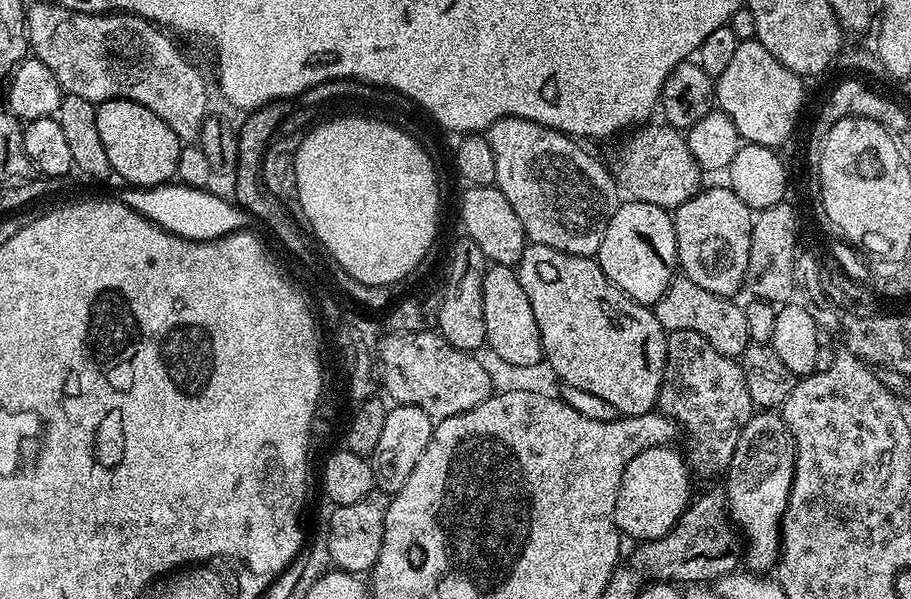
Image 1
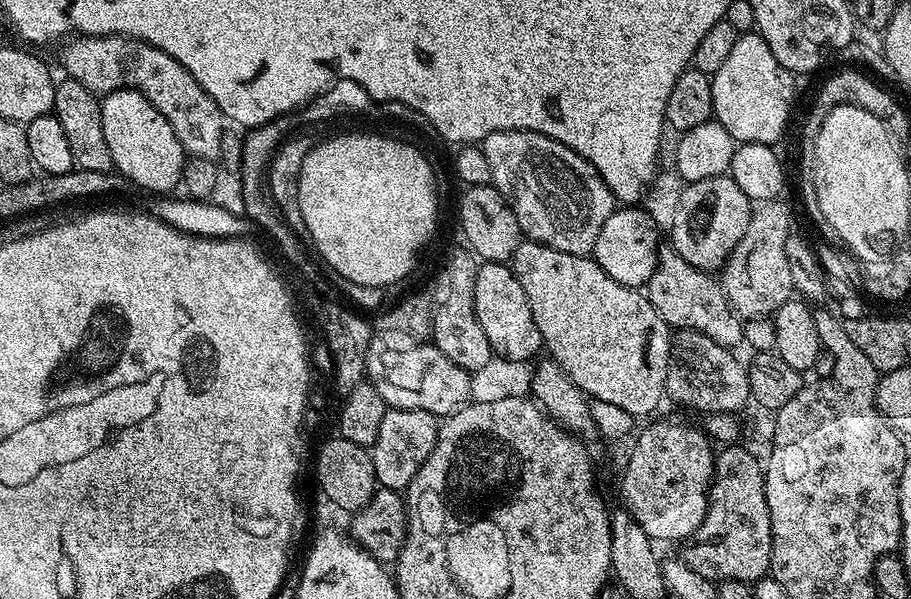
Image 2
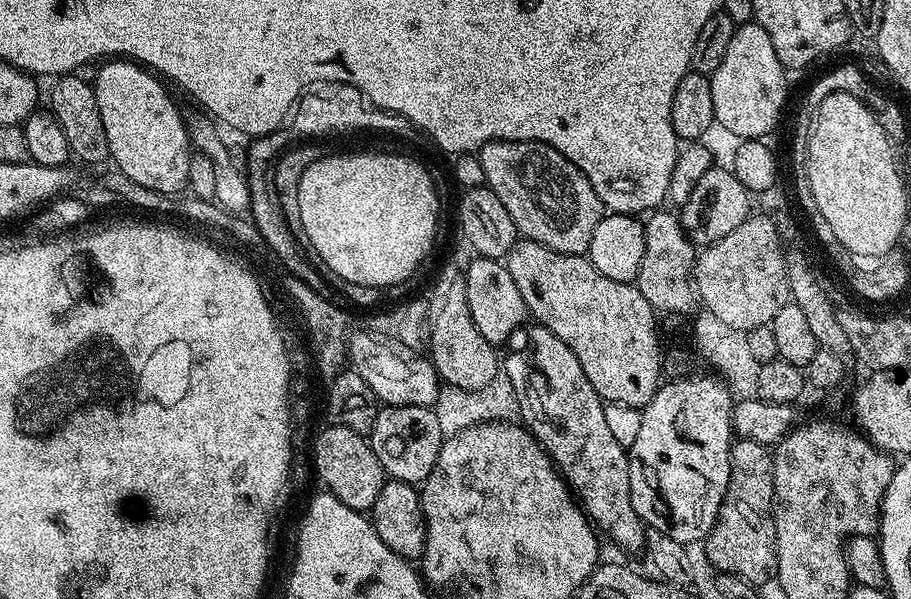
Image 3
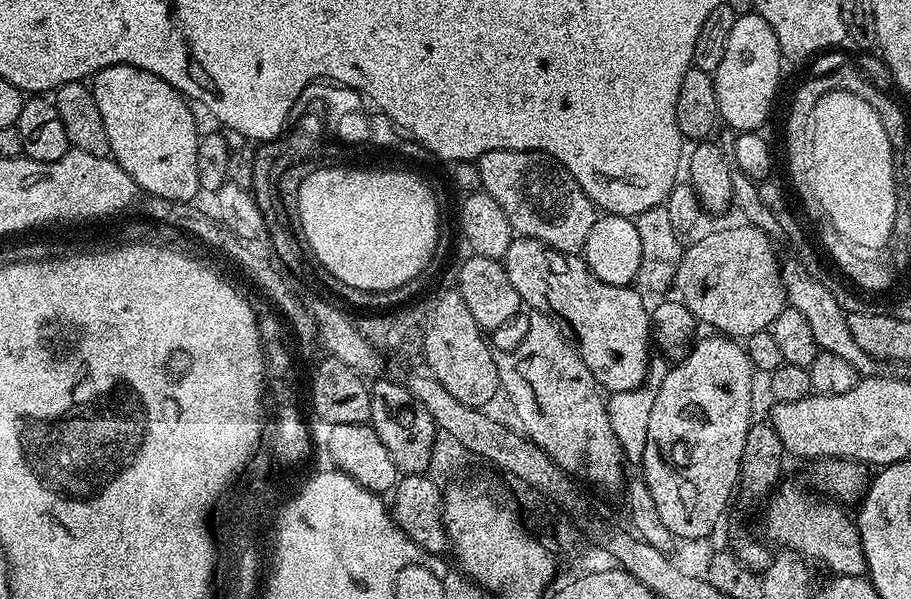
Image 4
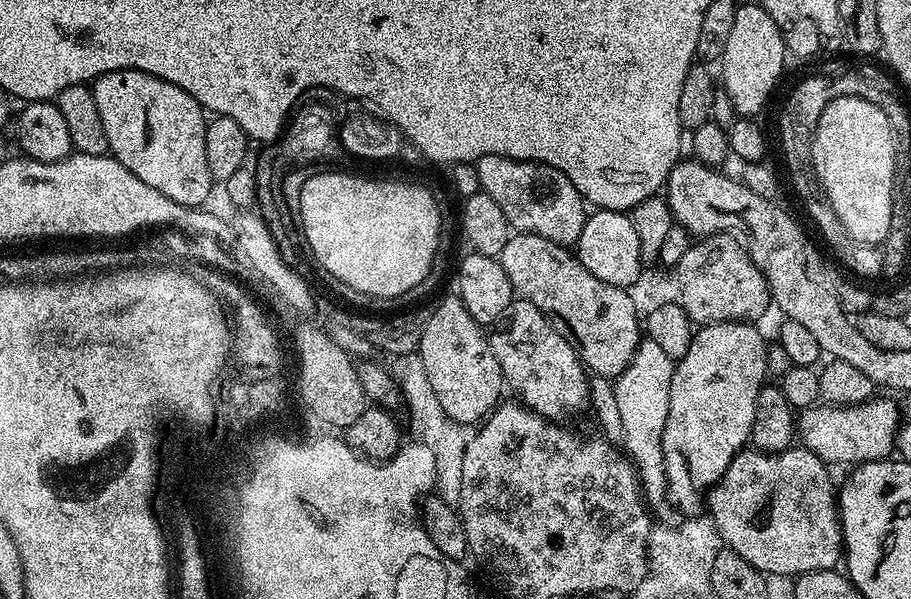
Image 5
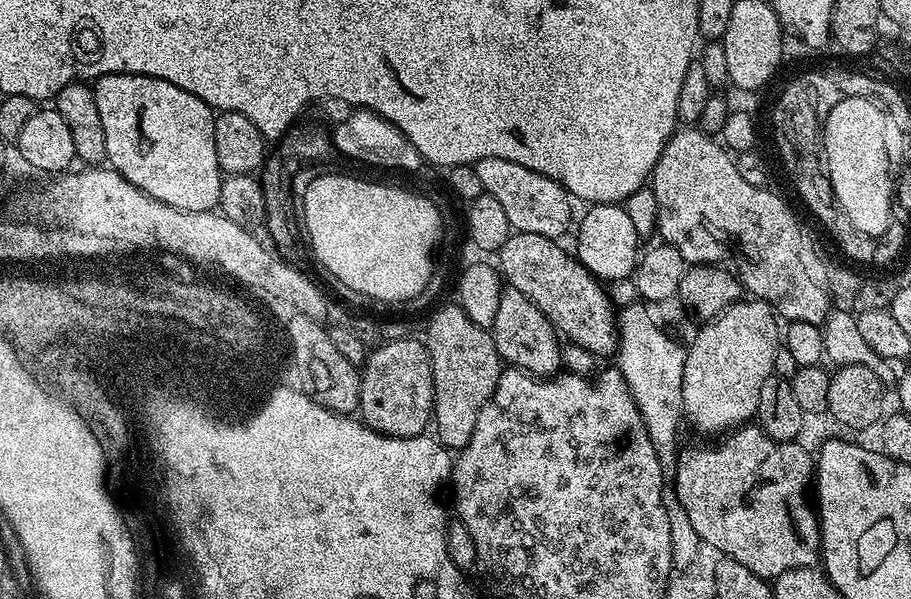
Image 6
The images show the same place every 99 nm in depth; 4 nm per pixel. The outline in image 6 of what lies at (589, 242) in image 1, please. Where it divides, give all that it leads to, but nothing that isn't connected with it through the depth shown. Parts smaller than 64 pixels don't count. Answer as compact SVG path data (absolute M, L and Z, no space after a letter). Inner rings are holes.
M482 158L475 164L478 179L482 181L484 195L502 205L510 226L526 234L542 234L560 238L572 220L572 204L568 191L546 174L538 174L518 162L506 162L506 158Z

